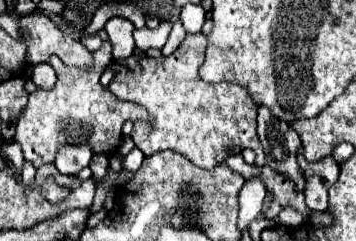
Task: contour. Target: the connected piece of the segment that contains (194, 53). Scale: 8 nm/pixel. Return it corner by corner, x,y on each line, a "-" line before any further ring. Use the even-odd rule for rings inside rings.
197,33
197,35
187,35
185,41
179,45
179,49
169,57
159,57
159,59
141,57
137,61
137,57
131,55
129,59
117,59
117,61
109,63
109,67
115,71
115,79
111,81
109,91
123,101
133,101
133,103
143,105
149,111
149,115
153,117
151,121
135,121
131,139
145,155
153,155
157,151
171,149
175,153
189,157
191,163
207,170
225,161
228,156
239,154
243,149
249,148
256,153
256,165
263,167
265,153
259,143
257,131
255,131
257,105
251,101
247,89
243,89
241,85
227,83
227,81
207,83
199,77
199,65
205,59
205,47
207,47
207,37
203,33

